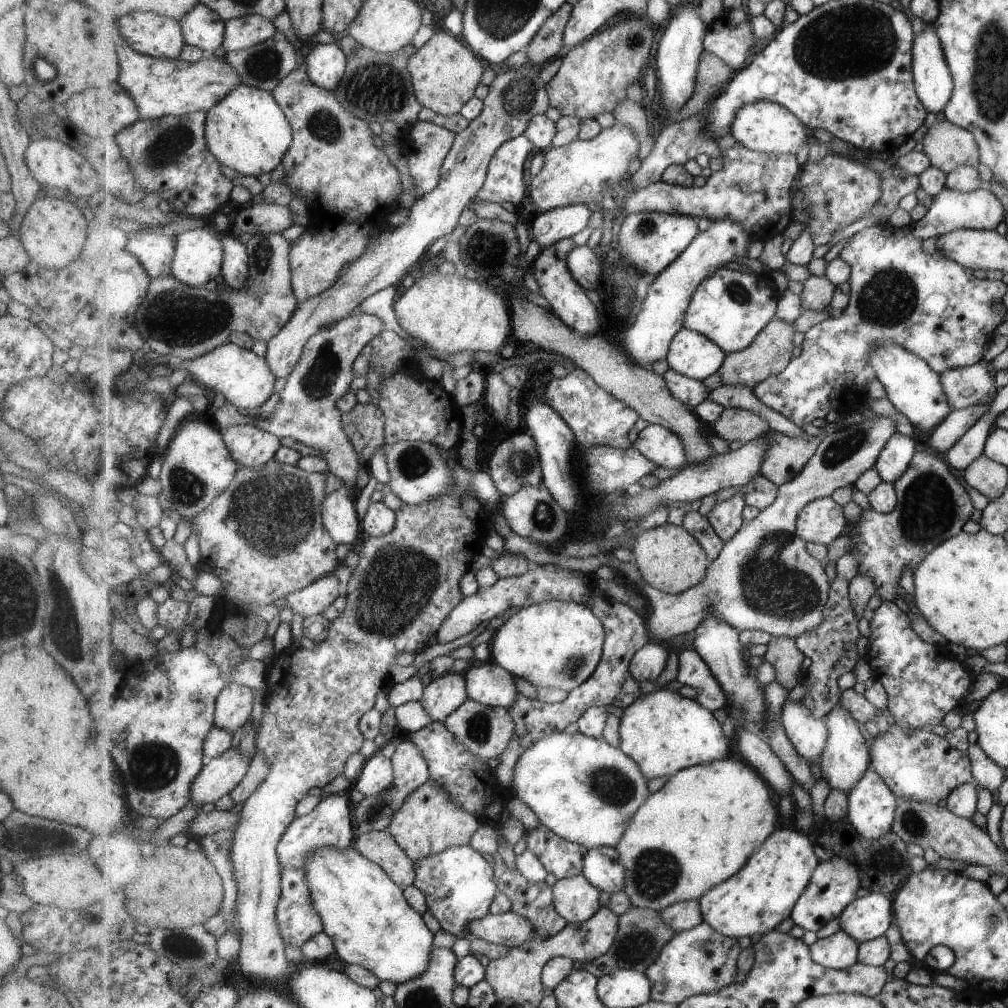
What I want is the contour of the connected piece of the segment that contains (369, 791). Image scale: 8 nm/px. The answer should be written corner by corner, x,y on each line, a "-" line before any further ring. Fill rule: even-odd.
379,752
363,763
360,775
354,780
352,787
364,796
377,796
385,787
391,786
395,778
394,772
392,759

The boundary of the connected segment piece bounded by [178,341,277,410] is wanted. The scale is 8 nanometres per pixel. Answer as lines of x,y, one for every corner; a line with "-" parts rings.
230,341
205,353
202,357
197,357
192,361
181,361
178,366
189,370
189,378
195,380
199,386
203,386
214,396
223,393
227,402
238,409
251,408
253,410
265,404
273,396
275,380
277,380
276,374
265,357
257,356
253,350

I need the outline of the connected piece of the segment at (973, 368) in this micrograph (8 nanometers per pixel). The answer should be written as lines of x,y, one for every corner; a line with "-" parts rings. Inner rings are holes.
981,359
975,364
952,368
940,374
950,406
968,409
981,404
986,407
990,405
997,388
985,366
986,361

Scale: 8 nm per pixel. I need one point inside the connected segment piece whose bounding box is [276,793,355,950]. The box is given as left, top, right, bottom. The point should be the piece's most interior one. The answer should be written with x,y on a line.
331,823

